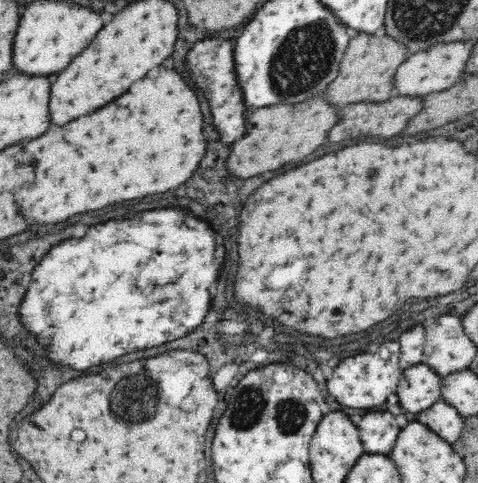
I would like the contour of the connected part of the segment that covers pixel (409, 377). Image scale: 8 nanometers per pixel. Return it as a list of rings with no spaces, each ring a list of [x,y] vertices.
[[[425,362],[403,369],[401,378],[396,393],[400,404],[409,413],[428,410],[441,398],[443,379]]]

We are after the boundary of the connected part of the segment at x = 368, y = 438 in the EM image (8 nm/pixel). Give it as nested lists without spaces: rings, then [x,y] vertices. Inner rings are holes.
[[[370,412],[370,414],[364,414],[359,424],[357,424],[359,437],[362,438],[362,444],[364,444],[364,450],[370,452],[370,454],[390,454],[394,442],[396,442],[396,436],[400,432],[400,426],[396,423],[396,415],[388,412]]]

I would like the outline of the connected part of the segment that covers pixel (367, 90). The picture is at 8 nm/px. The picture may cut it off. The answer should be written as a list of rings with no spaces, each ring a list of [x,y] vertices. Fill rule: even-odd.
[[[384,31],[380,36],[370,36],[366,32],[353,33],[348,50],[340,63],[338,78],[328,86],[326,96],[332,104],[344,106],[348,102],[384,102],[394,95],[396,71],[399,66],[406,62],[410,51],[405,44],[388,36]]]

